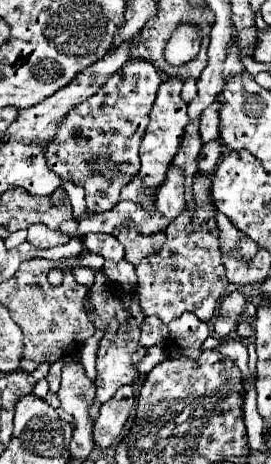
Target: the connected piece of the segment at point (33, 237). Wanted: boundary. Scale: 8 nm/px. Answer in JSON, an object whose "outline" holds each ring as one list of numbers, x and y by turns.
{"outline":[[33,225,33,227,29,227,27,243,31,243,31,245,37,247,37,249,49,249,49,247,67,243,69,239,71,239,71,237,61,235,59,231,51,231,51,229,47,229,45,225]]}

